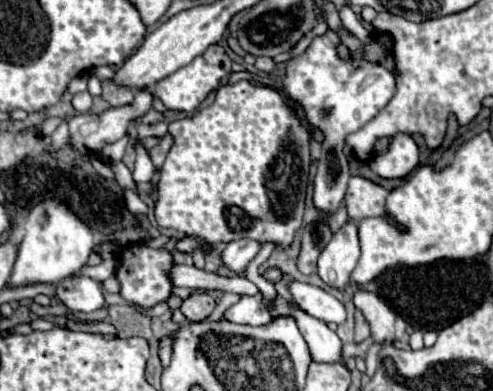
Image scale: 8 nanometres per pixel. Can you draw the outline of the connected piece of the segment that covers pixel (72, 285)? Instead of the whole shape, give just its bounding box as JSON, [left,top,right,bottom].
[57,274,105,312]

